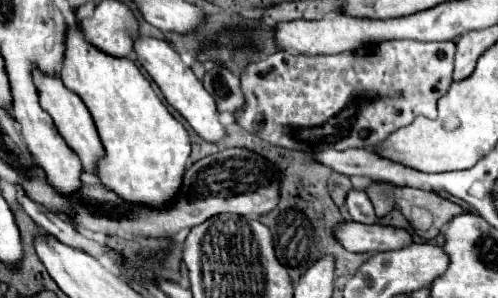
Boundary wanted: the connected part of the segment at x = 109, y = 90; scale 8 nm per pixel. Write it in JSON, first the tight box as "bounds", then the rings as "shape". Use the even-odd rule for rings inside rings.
{"bounds":[60,24,190,206],"shape":[[[68,24],[60,80],[82,98],[94,118],[106,150],[106,156],[98,164],[102,184],[126,198],[126,202],[146,202],[150,206],[170,204],[170,198],[178,192],[182,182],[190,154],[190,136],[186,128],[172,118],[138,66],[128,58],[114,58],[98,50],[84,38],[78,24]]]}

